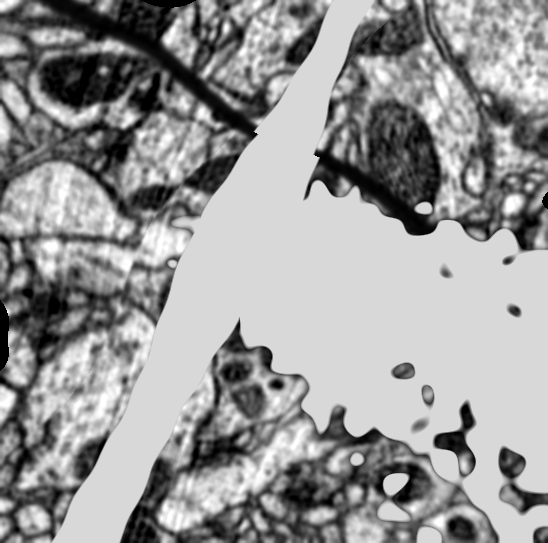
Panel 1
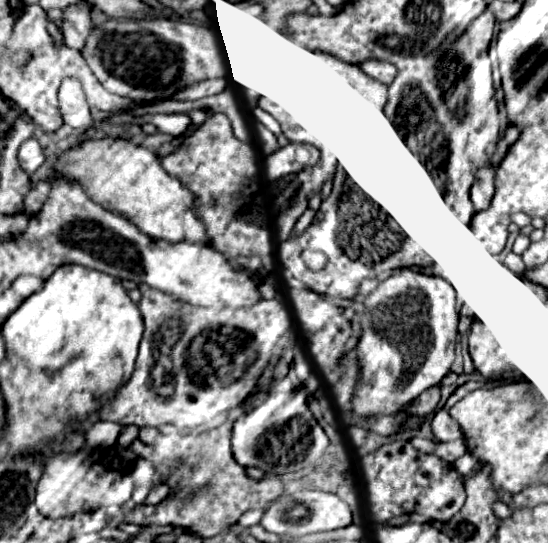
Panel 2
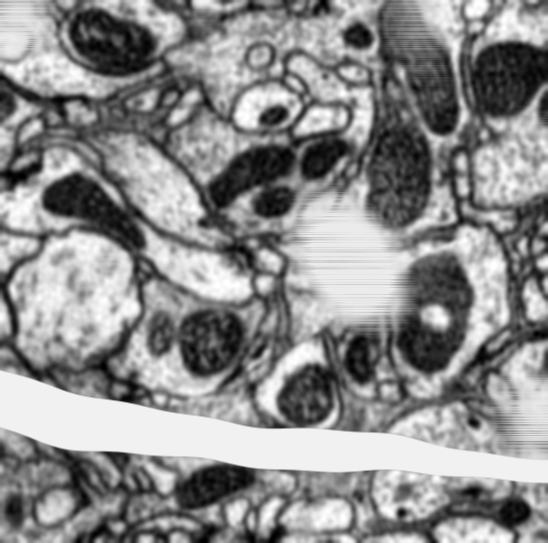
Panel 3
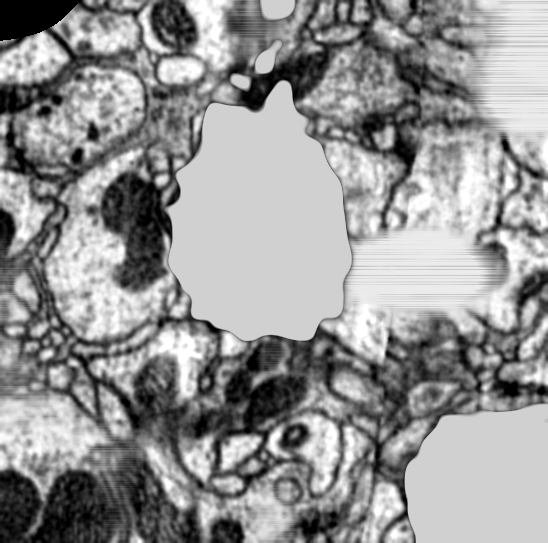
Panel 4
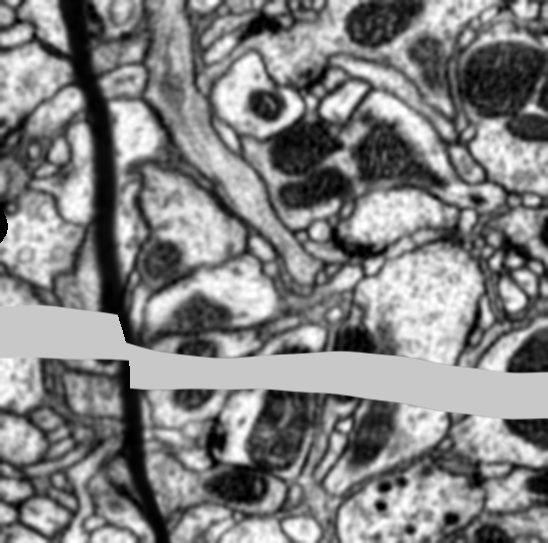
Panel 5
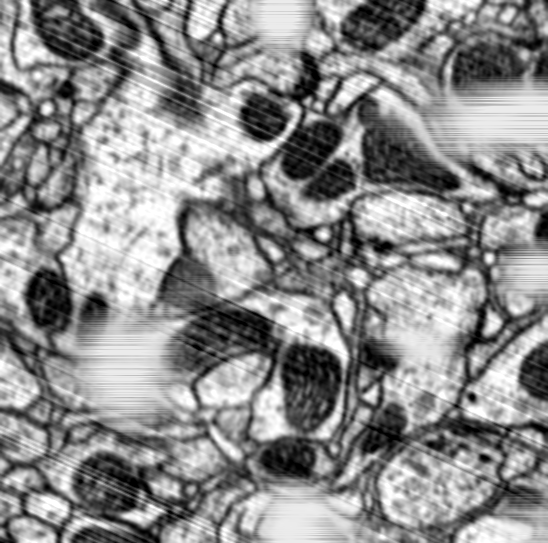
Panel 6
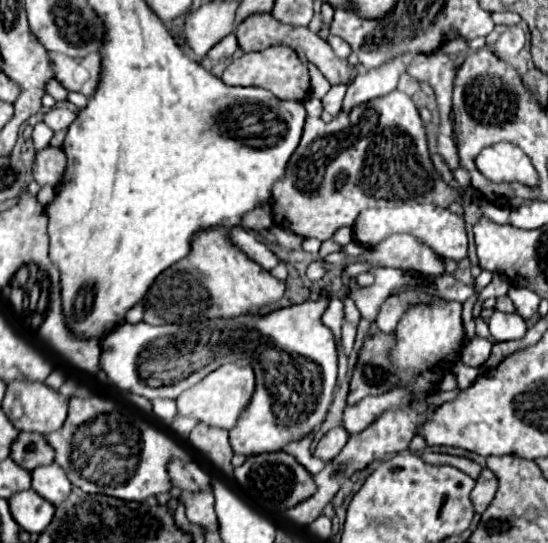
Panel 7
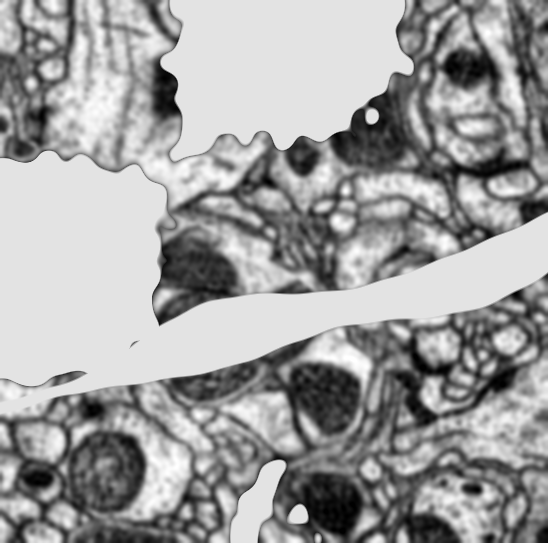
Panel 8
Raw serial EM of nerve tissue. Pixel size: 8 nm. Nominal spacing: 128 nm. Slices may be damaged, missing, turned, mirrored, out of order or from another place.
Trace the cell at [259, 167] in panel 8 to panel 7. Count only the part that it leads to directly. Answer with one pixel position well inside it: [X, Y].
[259, 218]

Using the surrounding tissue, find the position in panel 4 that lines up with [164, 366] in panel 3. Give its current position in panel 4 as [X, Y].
[348, 165]

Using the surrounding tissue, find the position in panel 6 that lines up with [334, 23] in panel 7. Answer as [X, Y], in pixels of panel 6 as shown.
[321, 15]

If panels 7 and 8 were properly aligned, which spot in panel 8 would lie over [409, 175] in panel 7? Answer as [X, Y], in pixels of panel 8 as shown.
[391, 139]

